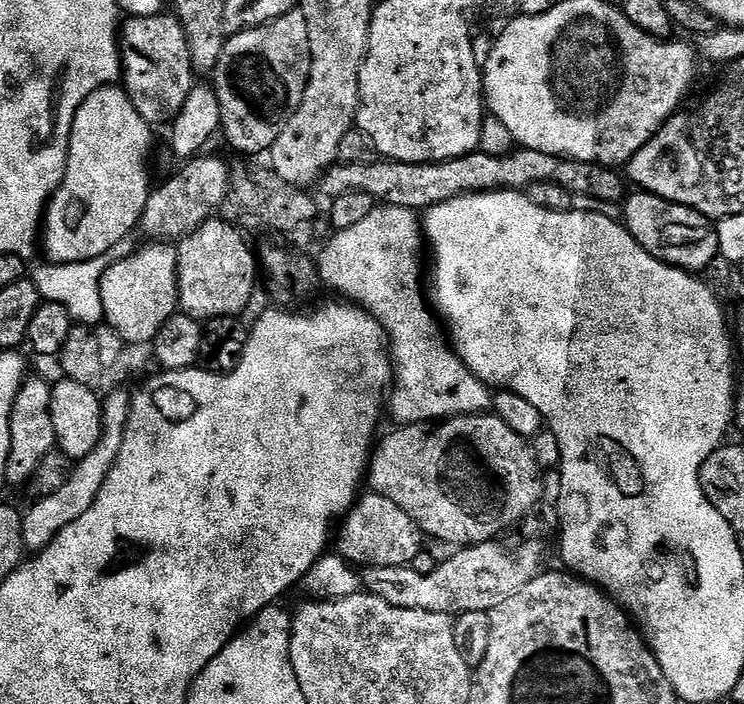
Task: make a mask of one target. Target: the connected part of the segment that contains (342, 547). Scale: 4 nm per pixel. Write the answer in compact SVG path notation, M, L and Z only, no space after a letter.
M369 491L361 495L348 511L348 515L343 517L334 540L334 548L336 544L335 551L338 555L349 564L359 566L361 569L382 566L406 568L412 565L414 558L418 558L420 552L425 551L424 543L426 543L424 533L414 522L414 518L410 518L410 514L402 510L402 506L390 502L390 498L382 494Z

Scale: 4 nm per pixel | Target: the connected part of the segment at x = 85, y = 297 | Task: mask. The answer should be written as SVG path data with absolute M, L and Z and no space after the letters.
M135 233L122 238L117 245L106 250L105 254L96 258L87 259L86 262L53 264L44 262L32 273L35 288L38 290L43 301L52 304L66 306L75 323L82 326L96 326L102 322L104 310L101 298L101 280L104 272L112 265L132 256L140 246L139 238Z

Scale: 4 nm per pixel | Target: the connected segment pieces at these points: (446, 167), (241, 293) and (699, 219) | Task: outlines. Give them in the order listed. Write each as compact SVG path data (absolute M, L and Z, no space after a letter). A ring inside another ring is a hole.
M520 148L502 157L494 157L481 150L462 158L443 160L433 164L411 164L401 160L376 158L359 164L335 163L318 181L318 188L335 198L351 192L370 194L381 205L389 208L427 210L450 202L471 192L499 192L501 190L527 190L533 184L557 184L571 192L573 197L589 196L604 204L619 205L625 199L625 181L615 167L591 164L577 160L565 160L563 156L542 154L538 150ZM373 163L373 164L372 164ZM624 183L624 184L623 184Z
M223 218L208 220L198 230L179 241L179 262L177 264L177 286L180 287L179 307L189 316L201 322L215 320L221 316L236 316L252 300L252 291L258 284L258 256L247 244L245 233L235 224Z
M634 192L625 199L624 224L631 235L653 257L685 271L702 272L719 257L717 234L711 221L693 208L670 203L652 193Z

